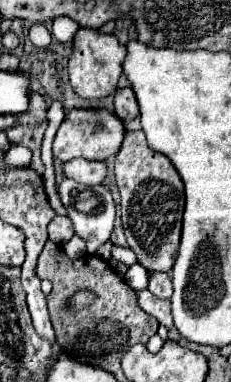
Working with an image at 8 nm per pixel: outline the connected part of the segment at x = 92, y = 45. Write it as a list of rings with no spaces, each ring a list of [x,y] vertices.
[[[79,28],[73,44],[75,50],[69,60],[69,78],[75,94],[87,100],[101,100],[115,94],[121,76],[121,62],[125,58],[125,46],[121,46],[113,34],[101,34],[91,28]]]

